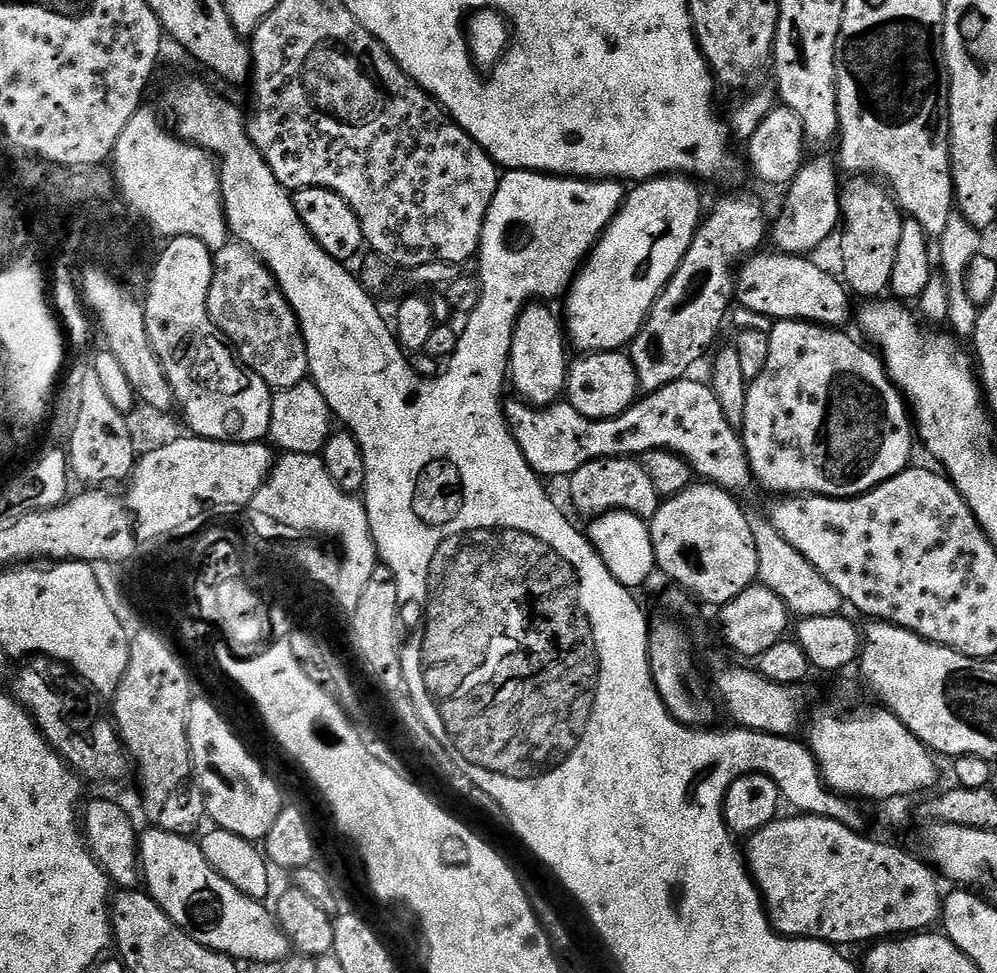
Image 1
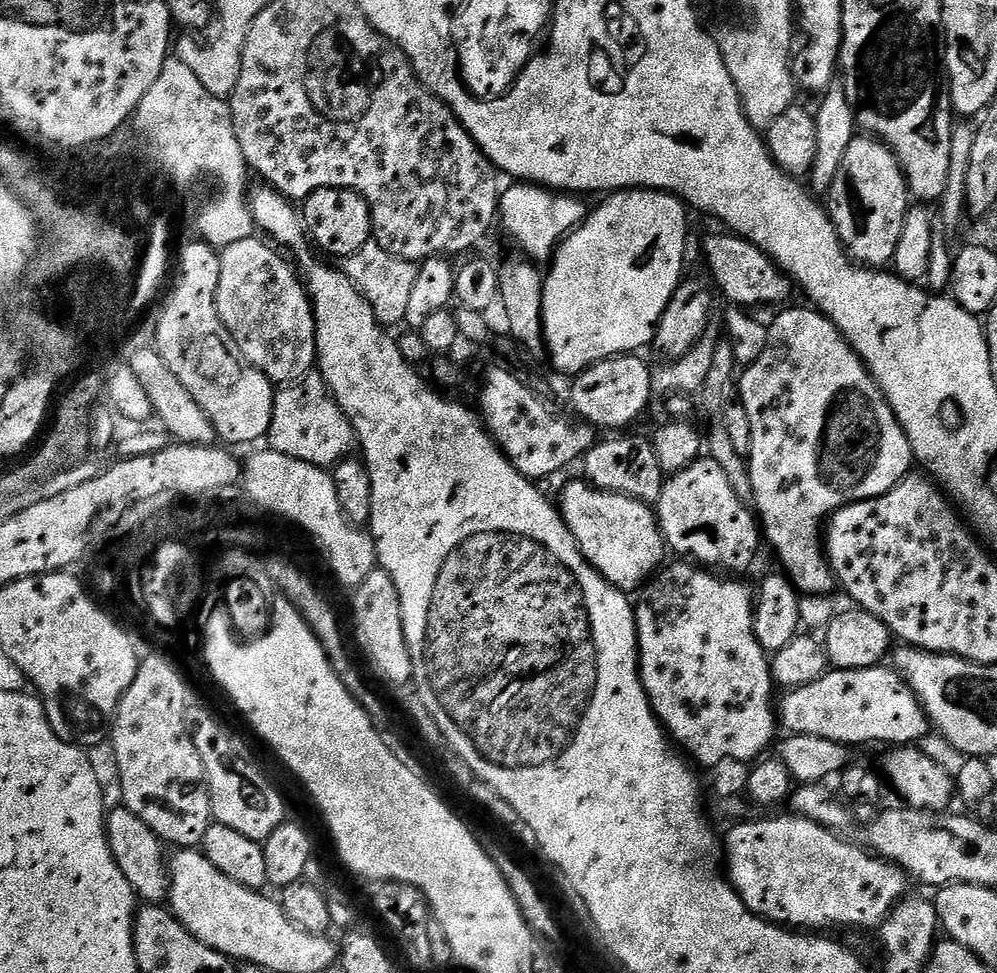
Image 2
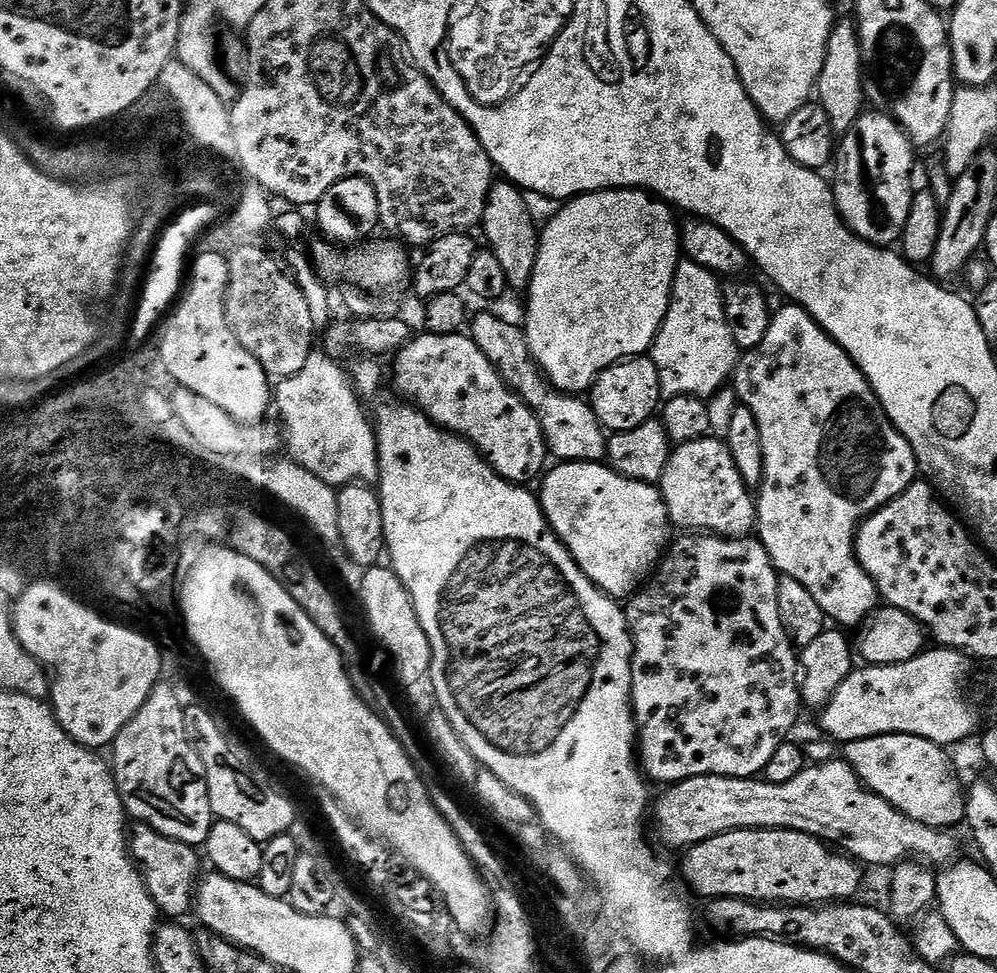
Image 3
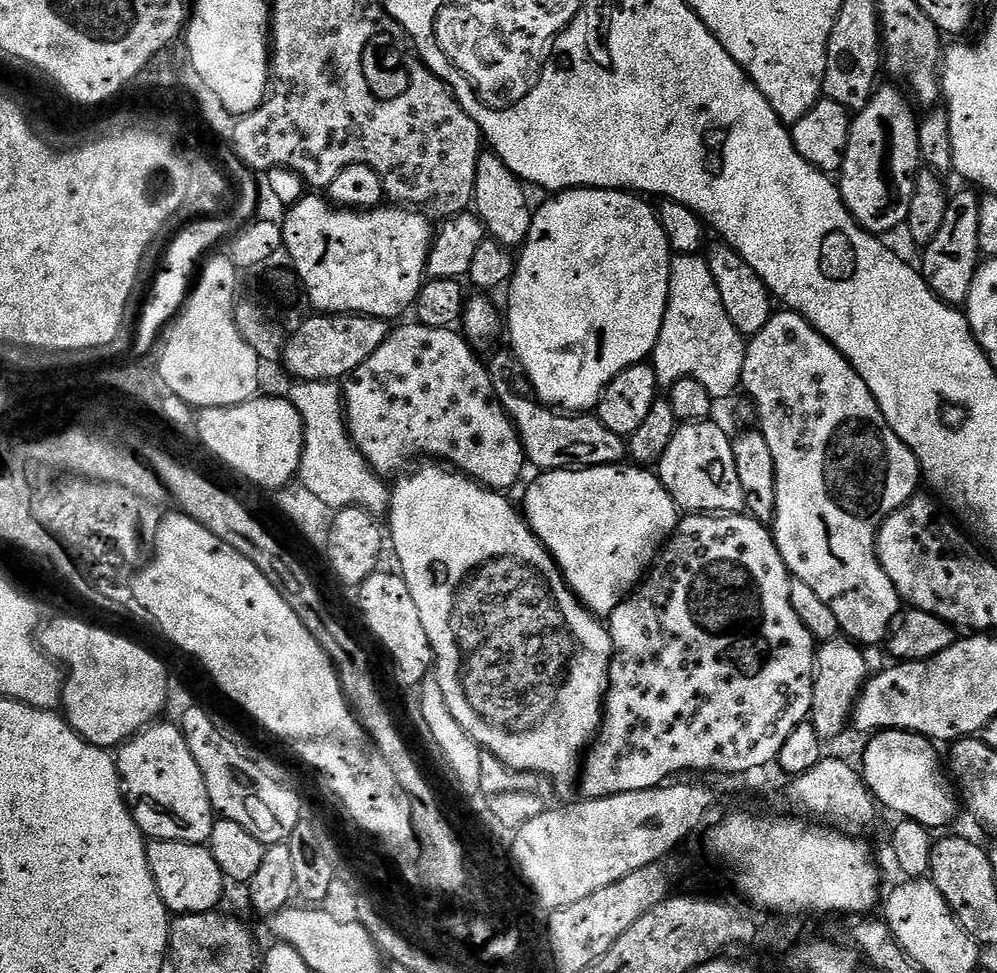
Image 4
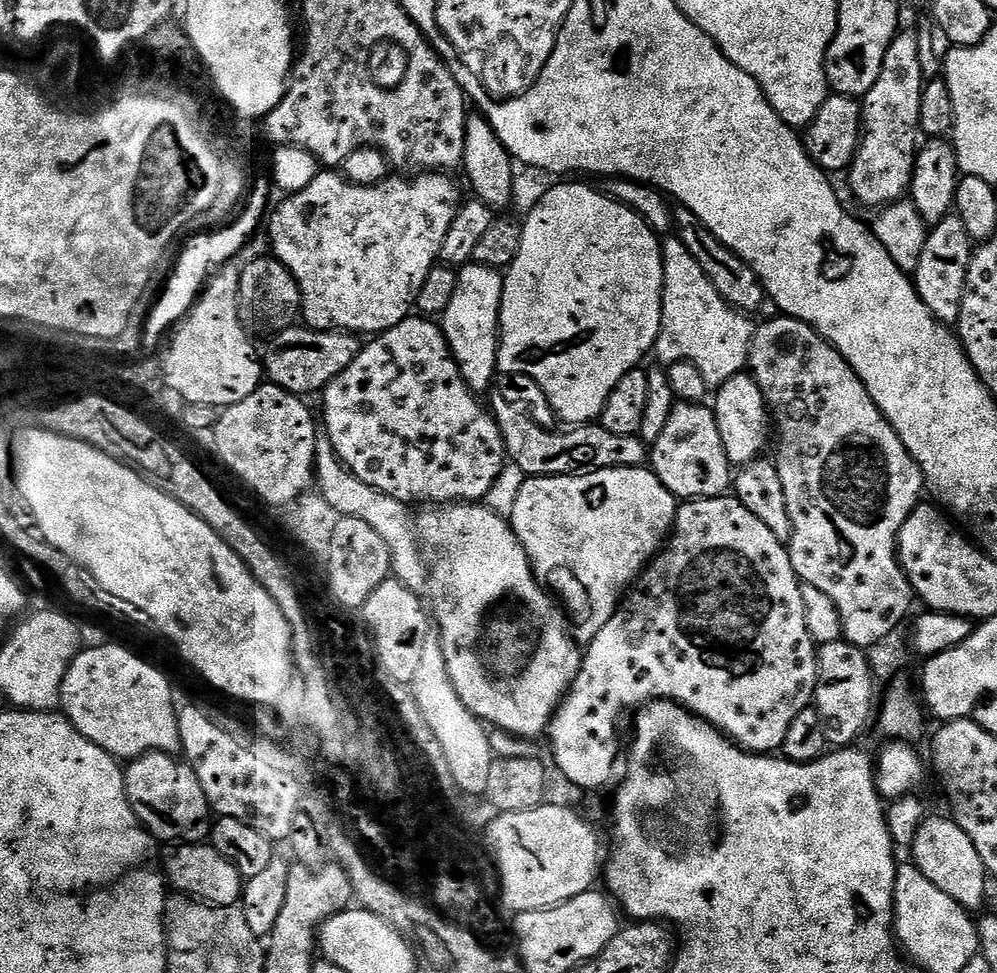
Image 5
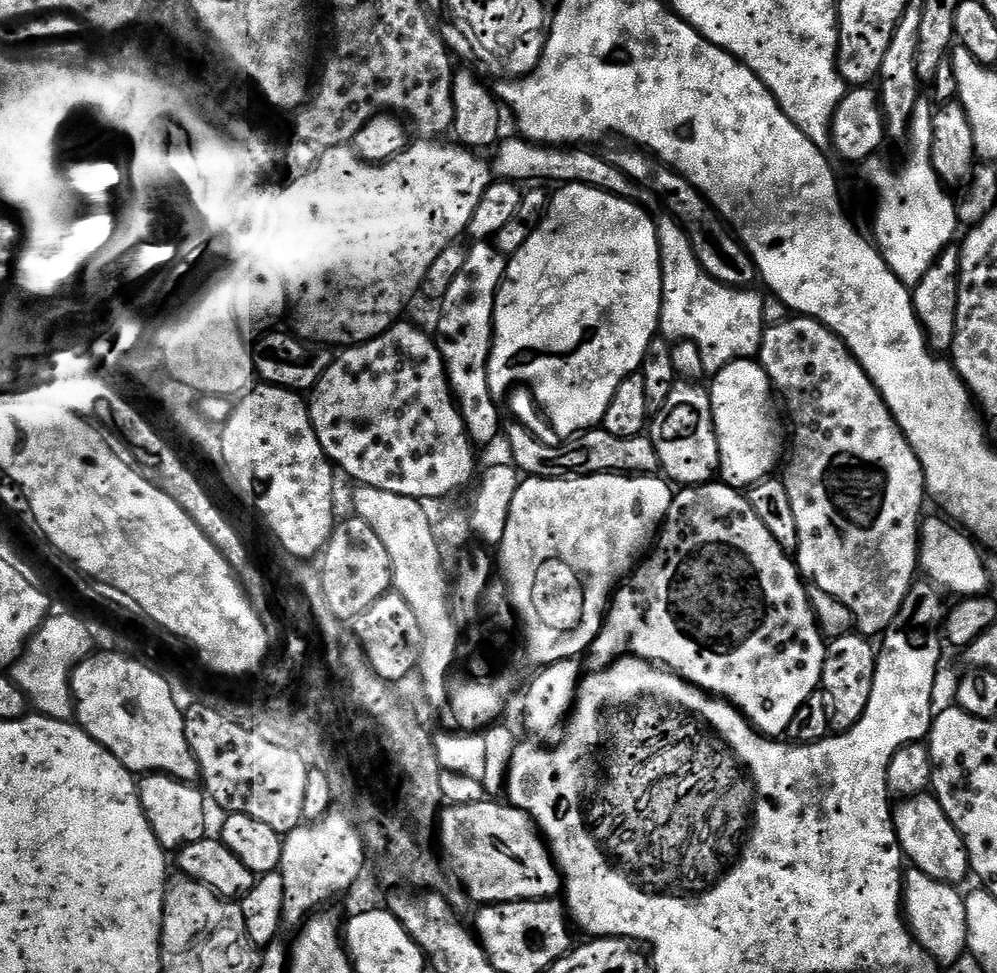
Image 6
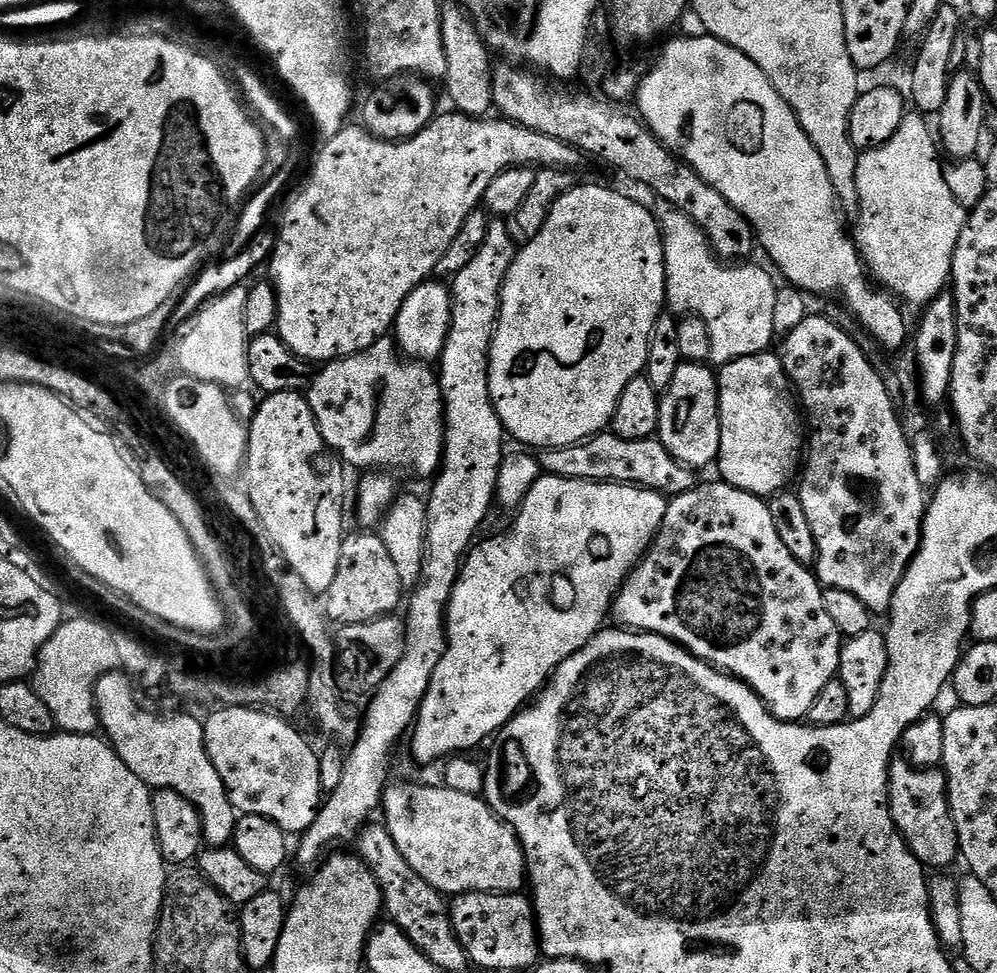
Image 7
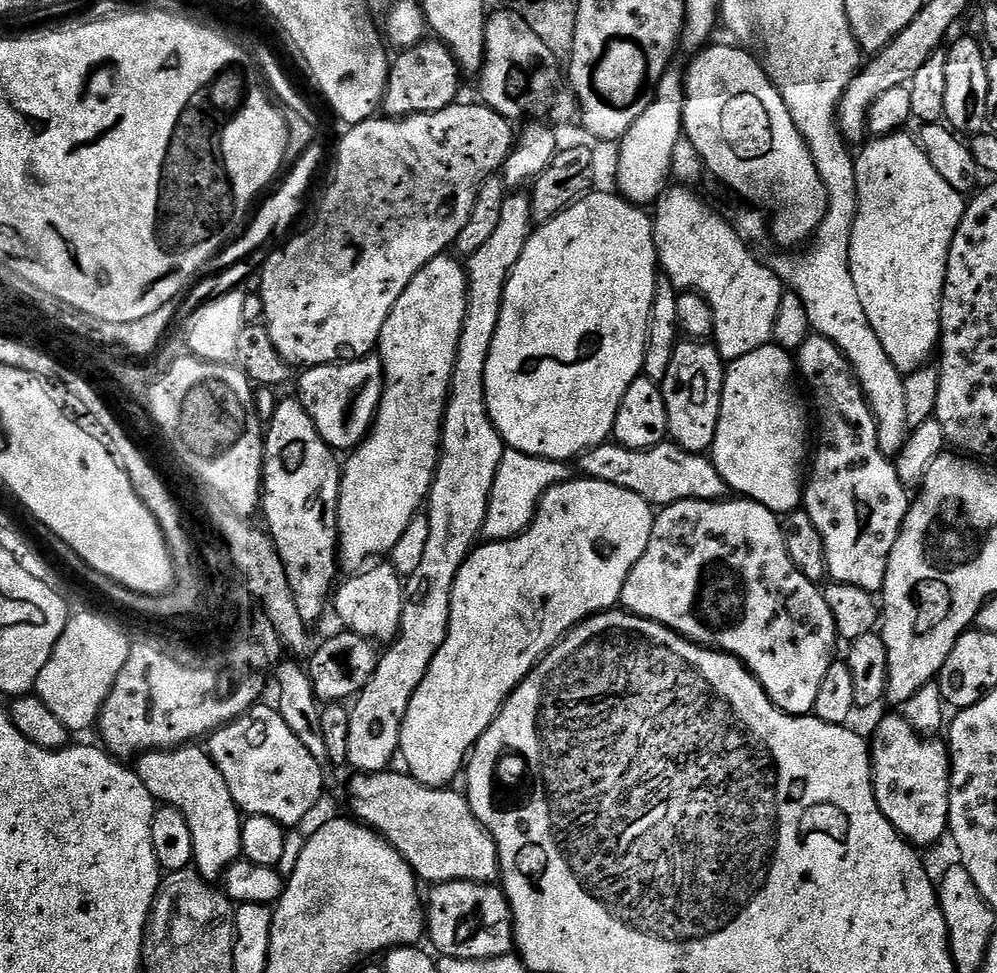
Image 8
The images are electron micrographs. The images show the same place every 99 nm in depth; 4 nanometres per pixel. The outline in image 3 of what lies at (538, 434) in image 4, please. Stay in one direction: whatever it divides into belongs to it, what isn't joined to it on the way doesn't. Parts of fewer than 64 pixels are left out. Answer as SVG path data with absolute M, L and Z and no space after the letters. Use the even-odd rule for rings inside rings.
M480 312L477 316L475 313L470 320L470 335L478 350L482 350L482 354L486 354L486 358L490 358L490 362L495 364L498 374L509 388L523 398L526 406L530 406L530 410L542 426L549 453L557 461L569 464L583 460L600 462L607 457L606 429L594 414L591 403L579 395L556 391L544 379L543 372L530 354L528 340L524 337L524 329L519 323L511 324L492 312Z

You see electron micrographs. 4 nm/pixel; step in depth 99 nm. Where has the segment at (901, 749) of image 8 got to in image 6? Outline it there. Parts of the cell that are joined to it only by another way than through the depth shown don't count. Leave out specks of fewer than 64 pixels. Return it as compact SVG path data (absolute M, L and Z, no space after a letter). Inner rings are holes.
M935 795L909 796L908 799L899 801L895 805L892 821L896 827L900 849L913 869L955 886L960 886L964 879L969 879L970 867L966 846L958 830L954 830L950 818L946 818L946 810L942 810Z

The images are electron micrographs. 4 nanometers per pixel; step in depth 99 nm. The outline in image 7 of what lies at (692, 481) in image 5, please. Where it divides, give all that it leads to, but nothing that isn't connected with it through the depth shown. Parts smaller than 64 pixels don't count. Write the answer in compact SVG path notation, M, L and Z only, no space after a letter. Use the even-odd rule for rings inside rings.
M681 362L674 370L670 386L660 397L660 431L658 438L687 468L701 470L707 464L715 465L720 459L720 385L717 373L704 362Z

